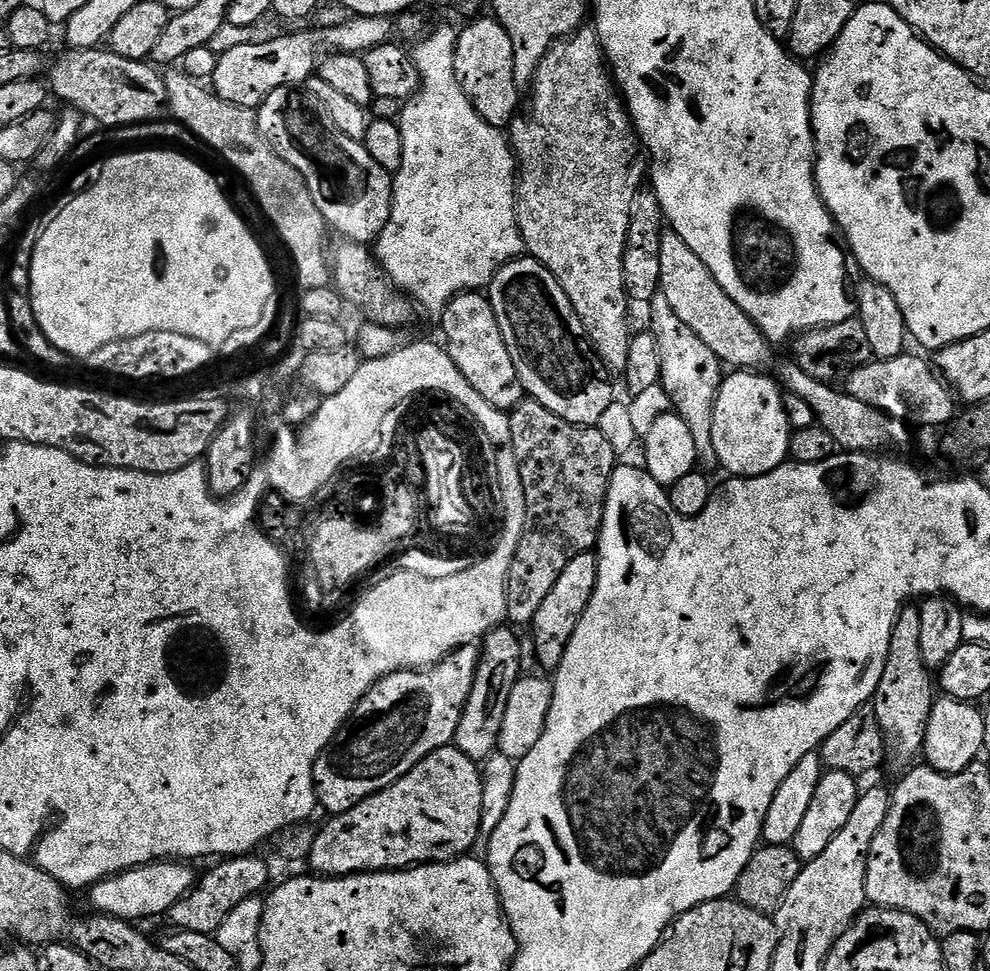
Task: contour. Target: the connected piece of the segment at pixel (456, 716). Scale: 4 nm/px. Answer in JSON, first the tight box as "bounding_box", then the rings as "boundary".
{"bounding_box":[314,644,479,814],"boundary":[[[463,644],[431,668],[395,672],[389,676],[383,676],[360,699],[347,724],[328,743],[328,749],[320,753],[314,762],[317,805],[321,809],[325,808],[328,814],[339,814],[350,810],[358,806],[358,802],[398,782],[398,778],[405,776],[414,766],[418,766],[422,758],[434,754],[434,750],[449,747],[455,741],[458,722],[470,698],[470,690],[474,686],[479,661],[479,647],[476,644]]]}

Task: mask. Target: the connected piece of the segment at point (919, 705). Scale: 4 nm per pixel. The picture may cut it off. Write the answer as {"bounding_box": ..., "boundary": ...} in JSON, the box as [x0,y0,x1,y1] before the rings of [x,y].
{"bounding_box":[870,607,934,760],"boundary":[[[919,607],[901,608],[890,634],[890,650],[882,670],[882,678],[870,701],[870,710],[876,716],[887,751],[891,755],[893,752],[900,760],[912,760],[921,755],[930,710],[934,703],[934,676],[922,658],[922,646],[918,639],[921,634],[922,618]]]}

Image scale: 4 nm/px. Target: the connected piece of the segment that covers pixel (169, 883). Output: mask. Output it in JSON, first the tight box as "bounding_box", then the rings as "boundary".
{"bounding_box":[87,862,198,922],"boundary":[[[153,862],[119,872],[87,889],[88,904],[93,913],[129,922],[141,922],[151,916],[163,917],[197,883],[198,876],[192,873],[192,868],[188,862]]]}

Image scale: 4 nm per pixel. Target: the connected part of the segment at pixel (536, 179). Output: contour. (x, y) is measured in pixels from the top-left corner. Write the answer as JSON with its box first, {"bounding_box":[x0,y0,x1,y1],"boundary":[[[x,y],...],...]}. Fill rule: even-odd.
{"bounding_box":[510,26,646,374],"boundary":[[[585,26],[578,32],[572,33],[564,40],[559,40],[552,51],[547,52],[542,58],[542,62],[536,71],[530,85],[532,101],[527,101],[528,113],[517,114],[510,125],[510,143],[516,158],[518,175],[516,178],[516,221],[520,237],[524,240],[524,252],[537,260],[554,278],[558,278],[558,286],[566,290],[566,298],[570,298],[570,306],[574,306],[574,314],[578,314],[578,322],[588,335],[588,341],[592,343],[594,349],[600,356],[600,360],[609,373],[622,374],[626,370],[626,354],[630,354],[630,342],[632,336],[628,332],[628,306],[630,307],[629,296],[623,286],[623,251],[626,250],[627,231],[630,225],[630,208],[633,205],[635,196],[641,192],[643,182],[646,180],[646,153],[640,143],[639,136],[636,135],[636,128],[632,125],[632,118],[628,114],[628,109],[621,96],[619,87],[610,71],[609,65],[604,59],[604,49],[600,47],[599,40],[596,39],[596,29],[592,26]]]}

